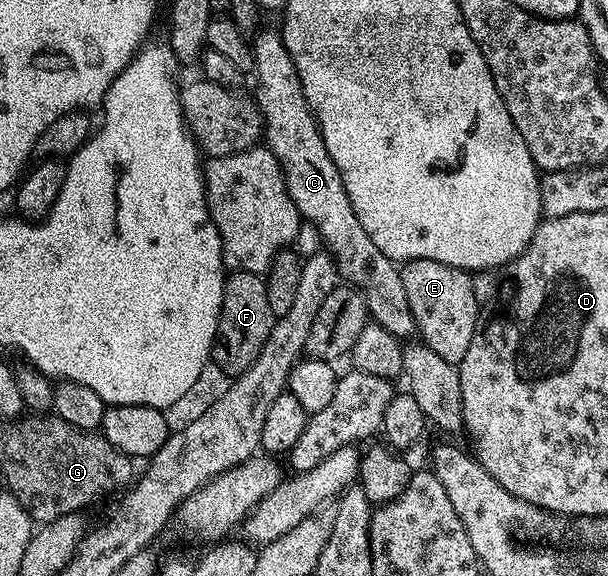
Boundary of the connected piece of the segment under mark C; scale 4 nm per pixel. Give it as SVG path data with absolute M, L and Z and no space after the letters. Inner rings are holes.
M276 27L264 28L251 40L253 72L257 76L255 99L265 119L264 143L273 151L283 170L285 185L302 221L309 221L318 228L322 245L336 260L340 279L364 294L372 323L383 326L395 337L409 338L405 336L417 332L417 323L407 303L407 290L403 290L401 268L387 258L387 254L371 242L371 234L359 226L341 172L335 162L331 162L331 154L327 154L323 134L303 94L295 62L291 62L291 54L287 54L285 39Z

